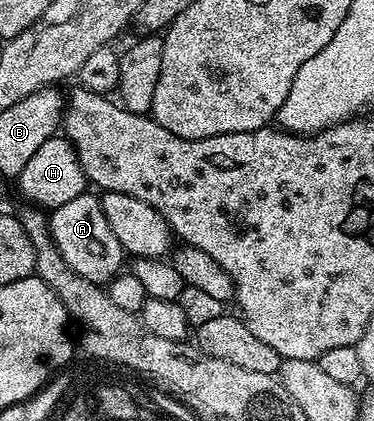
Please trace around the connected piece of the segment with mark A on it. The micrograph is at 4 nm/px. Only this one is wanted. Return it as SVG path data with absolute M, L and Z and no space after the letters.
M91 194L78 195L73 201L65 201L65 205L54 208L49 215L49 226L55 248L65 257L65 265L89 281L106 285L120 274L125 252L121 241L117 241L117 233L113 233L109 221L105 221L100 196Z

